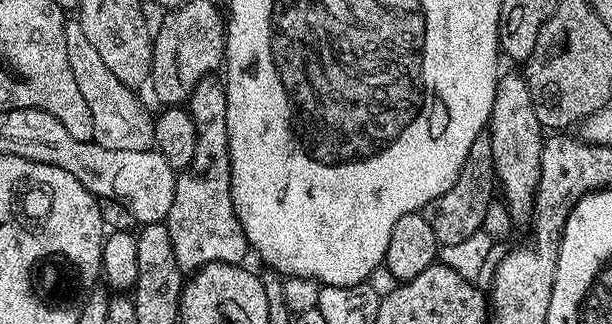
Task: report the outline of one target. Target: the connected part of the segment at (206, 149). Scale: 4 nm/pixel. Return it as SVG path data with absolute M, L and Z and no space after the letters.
M208 77L195 87L186 107L194 118L198 135L197 149L194 150L190 166L179 169L174 186L174 203L166 221L170 230L170 242L174 242L174 258L178 258L181 273L199 273L208 263L230 263L243 265L244 255L249 255L250 245L242 230L242 222L234 210L232 201L232 179L230 178L229 131L226 125L226 94L223 83L215 77Z

